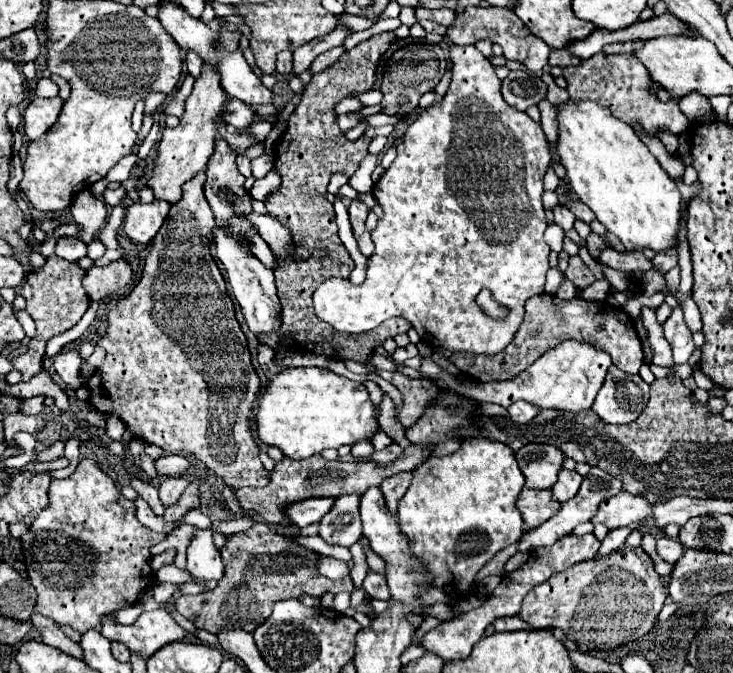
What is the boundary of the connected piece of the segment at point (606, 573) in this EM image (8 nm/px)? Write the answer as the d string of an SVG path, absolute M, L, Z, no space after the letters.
M621 545L617 551L605 557L583 561L559 575L553 575L551 579L547 579L547 583L533 587L523 599L519 617L525 623L529 623L533 629L561 629L571 641L577 643L577 649L581 653L607 651L649 633L665 599L667 599L667 587L657 575L651 557L641 547Z

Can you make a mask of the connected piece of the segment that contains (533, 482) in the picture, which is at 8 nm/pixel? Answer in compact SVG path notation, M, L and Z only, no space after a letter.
M529 443L515 453L519 467L525 475L527 489L551 489L555 483L555 475L561 471L563 453L555 451L551 445Z

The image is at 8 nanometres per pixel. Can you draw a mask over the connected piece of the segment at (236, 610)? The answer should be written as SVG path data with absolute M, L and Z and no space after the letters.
M255 523L251 529L227 537L227 545L221 549L221 557L223 557L223 563L225 563L225 575L217 583L217 587L213 591L201 593L201 595L181 595L177 599L177 613L187 617L189 621L193 621L195 627L205 629L205 631L209 631L213 635L217 635L223 629L241 629L241 631L253 633L259 625L263 625L271 617L273 603L277 603L281 599L291 599L291 597L299 599L301 595L321 597L327 591L335 593L337 585L341 585L341 583L351 583L349 577L343 579L343 581L325 579L317 571L319 553L297 545L295 541L281 535L275 527L271 527L267 523Z

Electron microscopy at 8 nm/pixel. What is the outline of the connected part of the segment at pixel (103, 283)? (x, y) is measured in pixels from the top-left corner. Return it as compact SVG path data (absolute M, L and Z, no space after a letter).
M119 259L107 267L91 267L83 279L83 287L91 301L101 301L113 295L117 289L123 289L129 279L131 265L125 259Z

